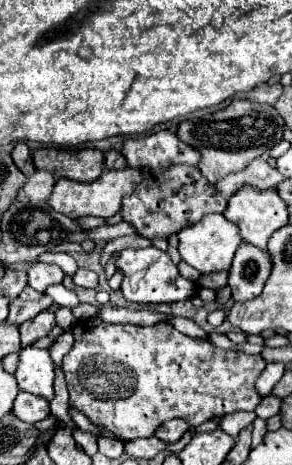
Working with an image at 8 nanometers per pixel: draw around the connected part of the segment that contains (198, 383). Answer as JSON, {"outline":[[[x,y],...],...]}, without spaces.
{"outline":[[[86,318],[78,320],[72,326],[72,334],[76,342],[72,350],[62,358],[70,404],[84,412],[94,424],[108,428],[124,440],[152,438],[158,426],[172,418],[186,418],[190,426],[198,426],[228,412],[254,410],[262,400],[254,388],[256,378],[266,366],[260,354],[250,356],[236,350],[216,348],[210,340],[190,338],[166,322],[154,326],[134,326],[106,324],[98,318]]]}

